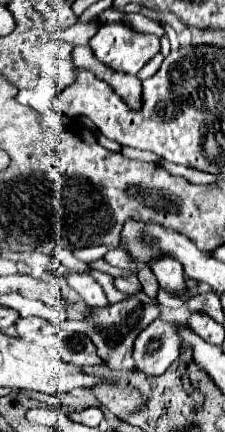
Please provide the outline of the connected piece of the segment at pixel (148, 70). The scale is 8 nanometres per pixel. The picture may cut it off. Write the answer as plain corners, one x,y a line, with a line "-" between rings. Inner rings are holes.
158,53
154,59
150,59
144,67
142,67
142,71
138,73
138,77
140,79
148,79
148,77
152,77
158,69
160,69
160,65
162,65
162,61
164,61
164,57

